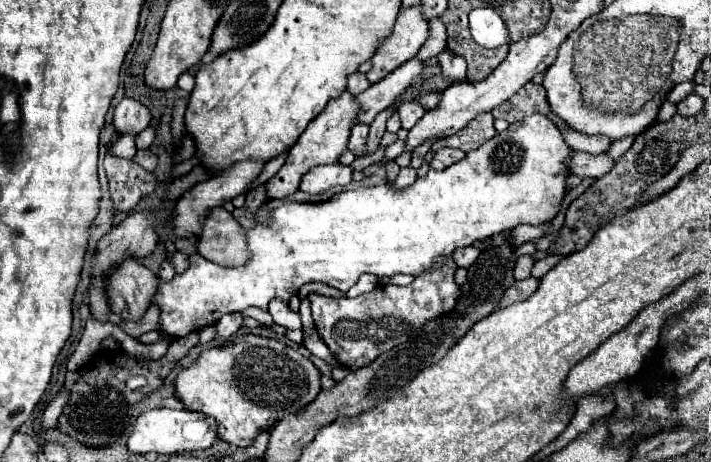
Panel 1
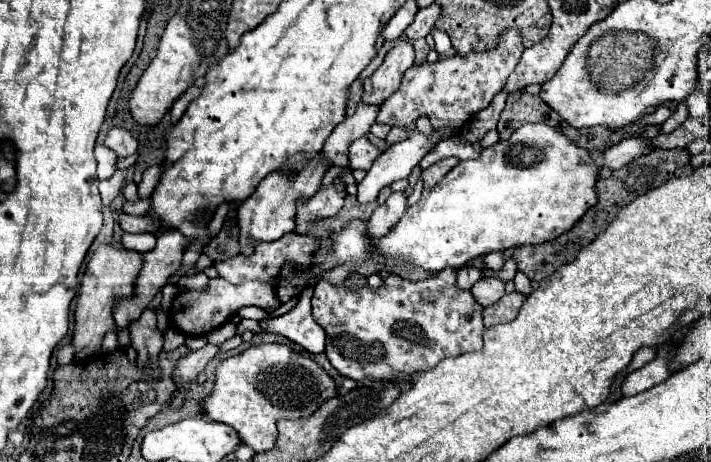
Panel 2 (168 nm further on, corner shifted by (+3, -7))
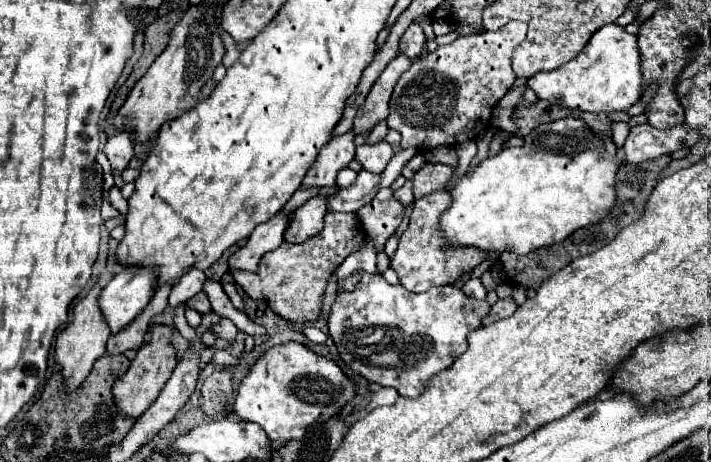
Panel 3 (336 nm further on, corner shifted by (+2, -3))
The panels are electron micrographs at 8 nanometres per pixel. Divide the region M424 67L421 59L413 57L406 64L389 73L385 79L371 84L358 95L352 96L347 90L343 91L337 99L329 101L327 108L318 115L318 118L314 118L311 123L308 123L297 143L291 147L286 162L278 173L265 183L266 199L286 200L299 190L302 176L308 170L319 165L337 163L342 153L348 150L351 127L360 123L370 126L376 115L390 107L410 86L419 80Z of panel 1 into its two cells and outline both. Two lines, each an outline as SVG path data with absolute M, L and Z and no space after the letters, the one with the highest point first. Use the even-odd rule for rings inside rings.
M413 57L406 64L396 68L385 79L371 84L367 89L355 96L359 106L355 124L370 126L381 111L390 107L410 86L415 84L424 69L422 60Z
M348 90L343 91L337 99L329 101L327 108L318 115L318 118L308 123L297 143L291 147L286 162L278 173L265 183L266 199L286 200L299 190L302 176L308 170L319 165L337 163L342 153L348 150L349 132L355 124L358 112L359 106L355 96L348 93Z

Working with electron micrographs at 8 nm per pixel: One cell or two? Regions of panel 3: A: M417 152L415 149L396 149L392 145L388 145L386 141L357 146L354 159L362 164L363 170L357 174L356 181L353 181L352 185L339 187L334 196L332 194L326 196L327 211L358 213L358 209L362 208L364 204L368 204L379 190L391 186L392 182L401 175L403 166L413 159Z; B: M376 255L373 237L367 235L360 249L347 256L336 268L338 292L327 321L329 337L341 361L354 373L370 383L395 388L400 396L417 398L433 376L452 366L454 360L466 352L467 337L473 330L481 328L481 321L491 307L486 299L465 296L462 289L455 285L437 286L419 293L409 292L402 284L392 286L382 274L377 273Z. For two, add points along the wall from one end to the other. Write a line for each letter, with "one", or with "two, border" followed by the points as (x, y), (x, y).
A: two, border (396, 149), (383, 170), (379, 173), (373, 173), (366, 169), (363, 170)
B: two, border (376, 273), (363, 272), (352, 289), (344, 290), (340, 288), (338, 290)

